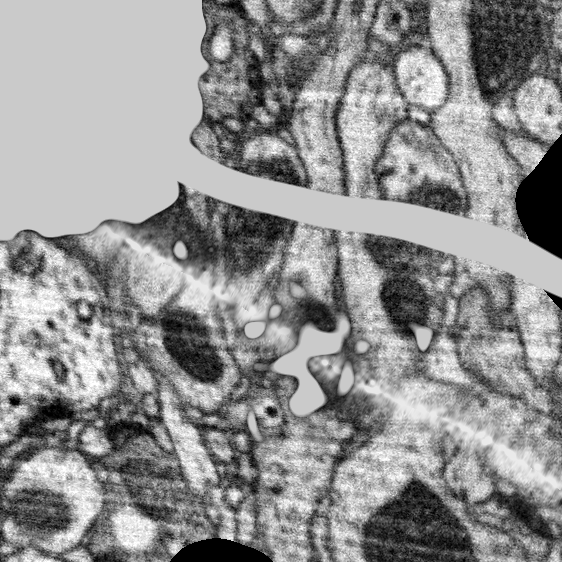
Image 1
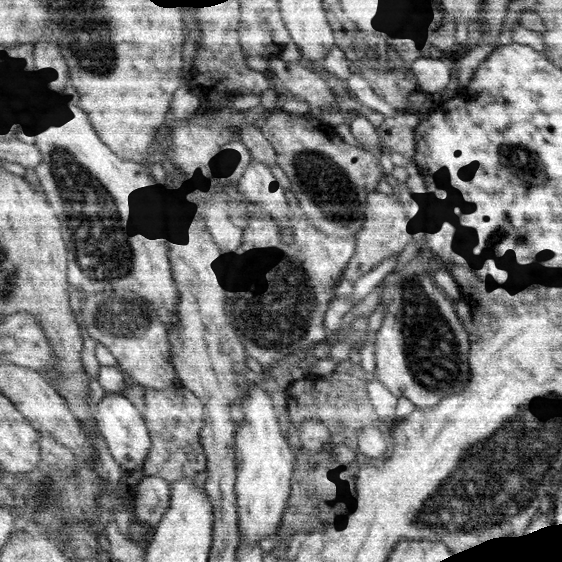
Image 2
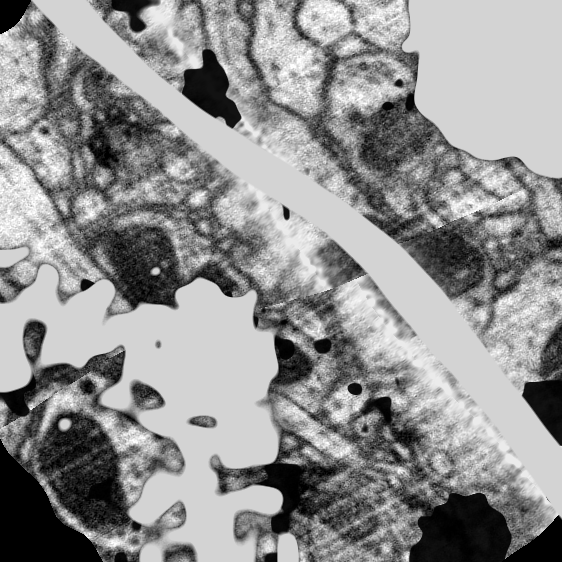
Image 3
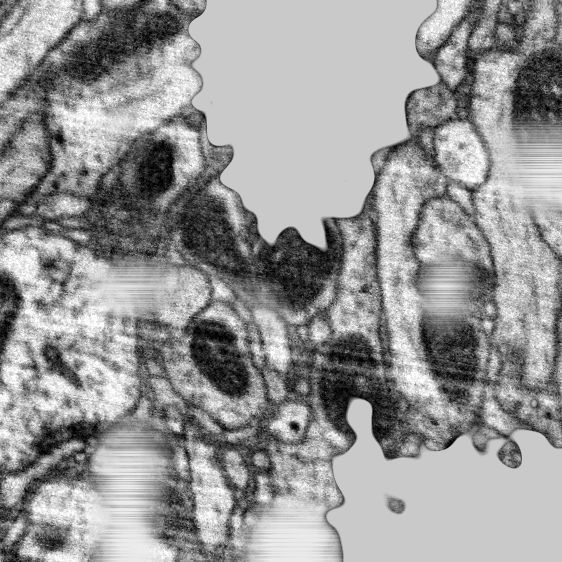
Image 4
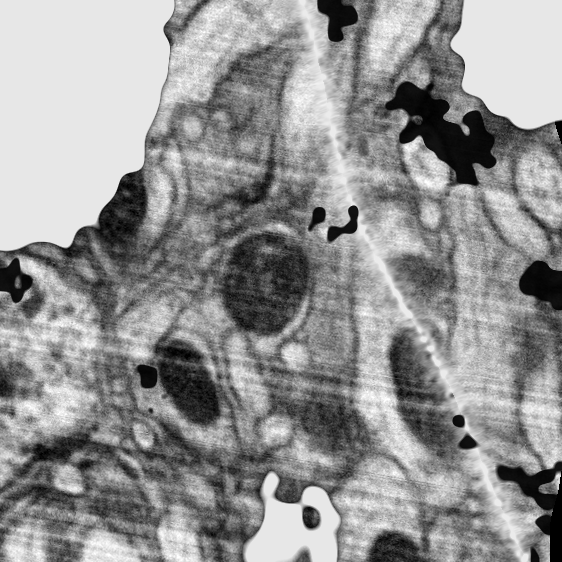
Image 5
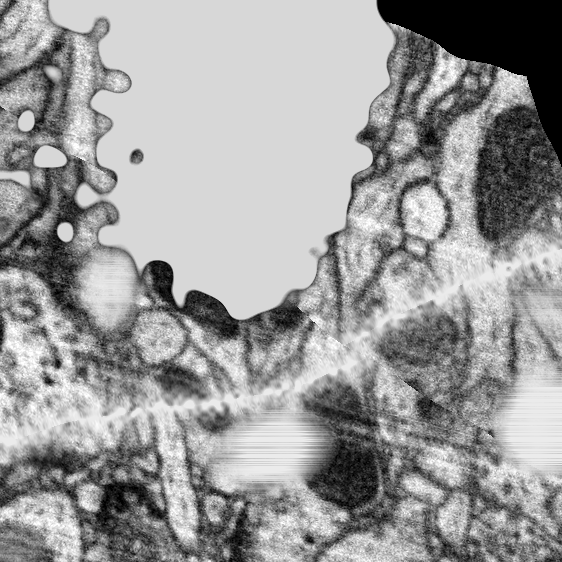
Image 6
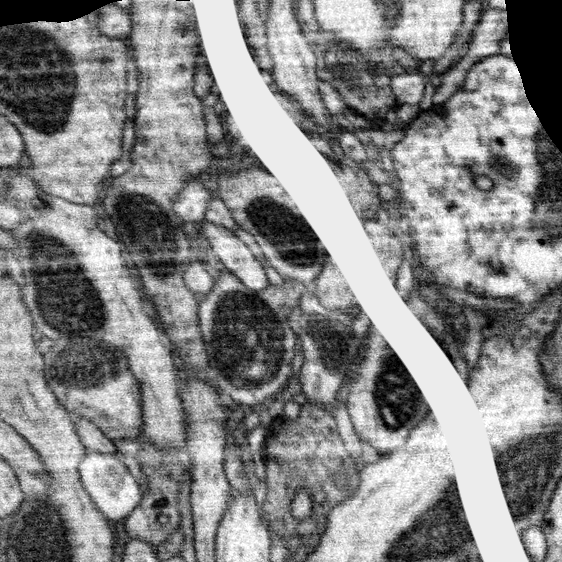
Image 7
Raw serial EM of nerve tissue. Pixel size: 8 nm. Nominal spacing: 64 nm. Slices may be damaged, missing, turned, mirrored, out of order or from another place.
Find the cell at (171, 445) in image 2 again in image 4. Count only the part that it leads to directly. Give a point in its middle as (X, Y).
(431, 104)

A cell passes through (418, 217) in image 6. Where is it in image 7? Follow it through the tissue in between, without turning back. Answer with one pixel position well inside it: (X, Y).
(115, 493)

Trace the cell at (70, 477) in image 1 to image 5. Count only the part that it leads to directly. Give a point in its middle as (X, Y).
(26, 549)

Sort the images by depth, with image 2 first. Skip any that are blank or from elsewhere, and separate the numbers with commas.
2, 5, 7, 4, 1, 6, 3

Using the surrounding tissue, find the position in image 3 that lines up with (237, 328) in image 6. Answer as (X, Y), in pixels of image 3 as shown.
(232, 285)

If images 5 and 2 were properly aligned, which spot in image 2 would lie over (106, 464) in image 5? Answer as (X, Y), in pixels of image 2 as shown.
(394, 94)

